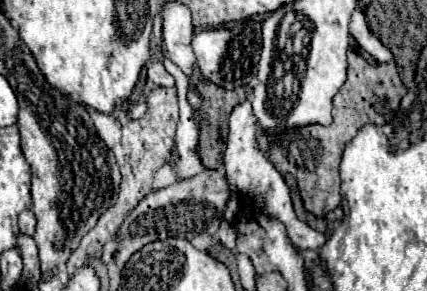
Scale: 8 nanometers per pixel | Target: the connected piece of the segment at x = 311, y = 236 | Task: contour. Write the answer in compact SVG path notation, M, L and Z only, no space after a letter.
M242 102L238 104L232 114L230 114L230 122L228 122L228 148L224 152L224 166L226 166L226 176L230 180L230 184L236 186L238 194L242 198L248 198L248 200L256 200L262 204L262 210L280 220L286 228L286 234L288 234L288 240L300 248L300 250L318 250L324 246L326 242L326 236L323 233L316 232L314 228L310 228L306 222L298 220L298 216L294 214L294 206L292 206L292 198L290 198L290 188L288 184L284 182L282 174L274 168L274 164L262 154L262 150L258 148L258 140L256 140L256 128L258 128L258 122L256 118L252 116L252 106L250 102Z

